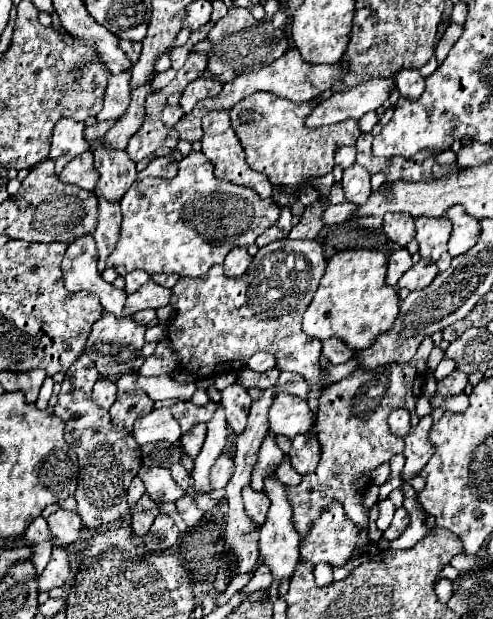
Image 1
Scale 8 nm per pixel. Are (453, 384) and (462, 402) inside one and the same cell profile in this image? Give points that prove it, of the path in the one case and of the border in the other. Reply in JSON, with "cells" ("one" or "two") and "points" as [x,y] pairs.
{"cells":"two","points":[[436,393],[441,394],[441,396],[455,396],[455,394],[460,394],[461,392],[464,392]]}

